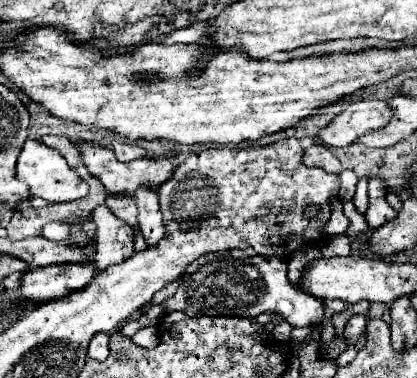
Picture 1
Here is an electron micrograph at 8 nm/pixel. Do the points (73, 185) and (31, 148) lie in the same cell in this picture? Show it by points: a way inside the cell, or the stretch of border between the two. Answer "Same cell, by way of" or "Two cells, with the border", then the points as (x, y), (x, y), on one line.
Same cell, by way of (54, 164)

